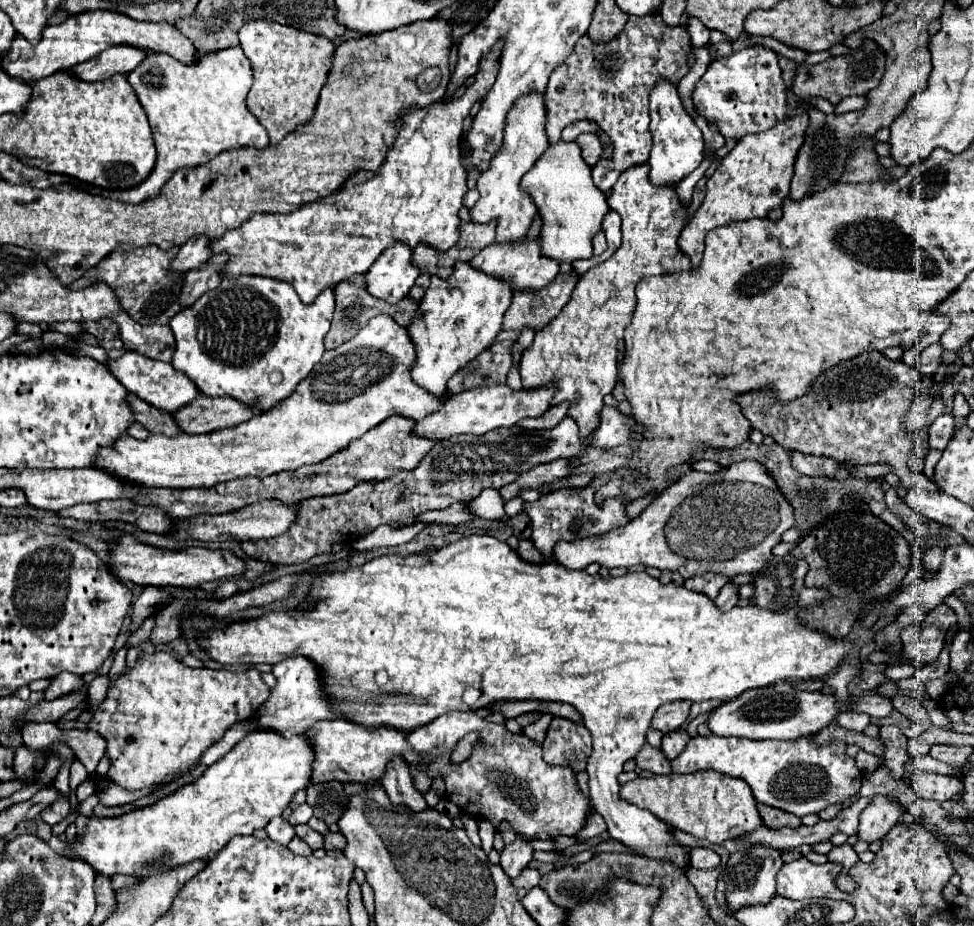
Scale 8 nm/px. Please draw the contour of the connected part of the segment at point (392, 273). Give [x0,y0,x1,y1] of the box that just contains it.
[366,241,420,303]

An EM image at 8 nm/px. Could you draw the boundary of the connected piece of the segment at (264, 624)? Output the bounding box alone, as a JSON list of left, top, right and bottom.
[200,535,854,867]

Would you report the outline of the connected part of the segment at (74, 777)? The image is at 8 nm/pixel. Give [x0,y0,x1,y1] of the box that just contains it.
[68,759,88,814]

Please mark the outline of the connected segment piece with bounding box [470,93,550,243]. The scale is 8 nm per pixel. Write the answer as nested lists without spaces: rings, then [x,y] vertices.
[[[526,93],[514,101],[510,113],[506,115],[504,127],[504,143],[498,153],[490,159],[490,167],[480,173],[476,189],[480,191],[478,203],[470,209],[472,221],[488,223],[490,219],[498,219],[496,241],[512,243],[522,239],[532,225],[536,205],[534,199],[522,189],[522,177],[534,167],[534,163],[542,157],[542,153],[550,147],[546,137],[546,103],[544,93]]]

